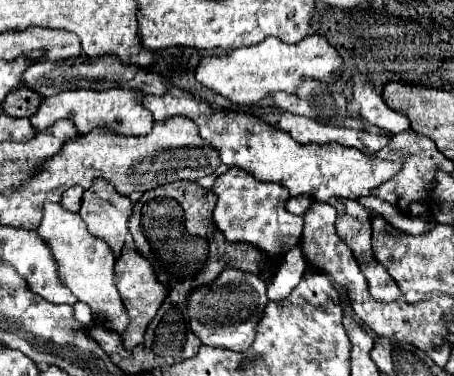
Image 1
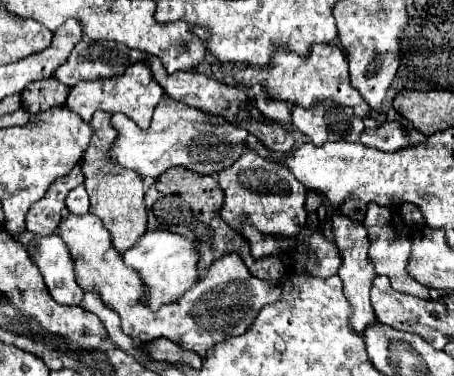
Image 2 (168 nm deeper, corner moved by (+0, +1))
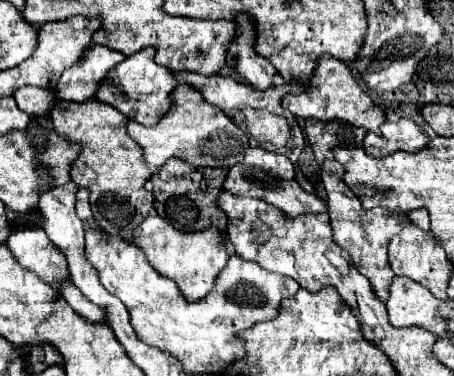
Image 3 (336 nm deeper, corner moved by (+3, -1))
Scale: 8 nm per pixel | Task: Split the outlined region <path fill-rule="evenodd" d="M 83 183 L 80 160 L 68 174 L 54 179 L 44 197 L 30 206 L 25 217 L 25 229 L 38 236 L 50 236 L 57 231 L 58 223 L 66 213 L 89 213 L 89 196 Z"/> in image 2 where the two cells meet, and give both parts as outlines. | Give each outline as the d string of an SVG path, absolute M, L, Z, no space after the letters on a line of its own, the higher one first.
M80 160L68 174L54 179L44 197L30 206L25 217L25 229L38 236L50 236L55 233L58 223L66 215L66 195L75 186L81 186L83 183L84 173Z
M84 185L75 186L70 190L65 198L66 213L71 214L87 214L89 213L89 196L84 189Z

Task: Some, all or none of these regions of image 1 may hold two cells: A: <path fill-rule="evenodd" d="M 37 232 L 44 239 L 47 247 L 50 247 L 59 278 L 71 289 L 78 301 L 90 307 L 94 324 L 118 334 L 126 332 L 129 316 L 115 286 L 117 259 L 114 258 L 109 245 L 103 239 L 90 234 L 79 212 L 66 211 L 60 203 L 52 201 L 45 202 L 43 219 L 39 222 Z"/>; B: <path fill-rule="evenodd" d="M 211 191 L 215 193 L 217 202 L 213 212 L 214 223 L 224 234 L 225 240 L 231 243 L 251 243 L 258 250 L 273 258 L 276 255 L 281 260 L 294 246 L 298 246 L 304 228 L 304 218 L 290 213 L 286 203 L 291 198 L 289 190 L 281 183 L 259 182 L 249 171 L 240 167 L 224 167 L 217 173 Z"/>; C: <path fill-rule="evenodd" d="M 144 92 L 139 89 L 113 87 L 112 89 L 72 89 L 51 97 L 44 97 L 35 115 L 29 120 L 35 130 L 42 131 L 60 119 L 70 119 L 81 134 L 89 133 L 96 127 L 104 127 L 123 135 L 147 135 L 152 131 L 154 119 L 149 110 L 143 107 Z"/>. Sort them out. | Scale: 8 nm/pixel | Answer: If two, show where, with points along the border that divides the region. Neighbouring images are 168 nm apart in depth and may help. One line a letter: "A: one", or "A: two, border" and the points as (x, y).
A: one
B: one
C: one

